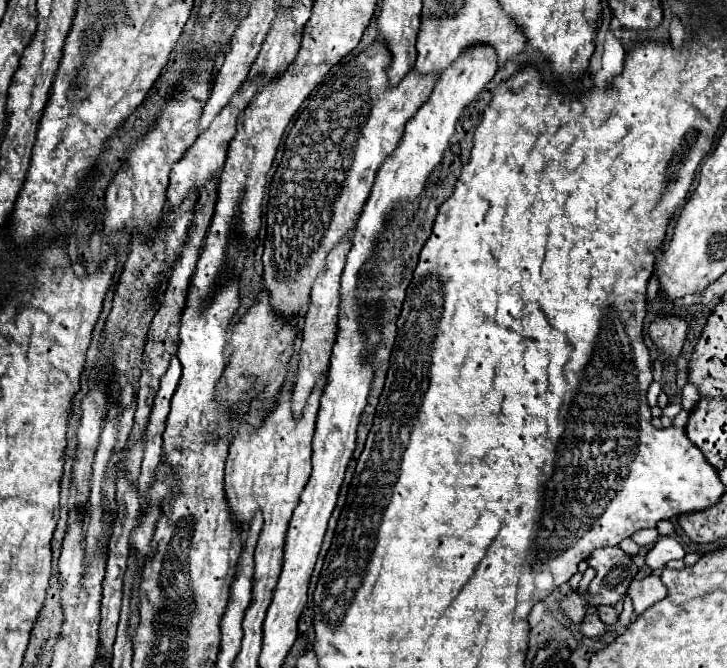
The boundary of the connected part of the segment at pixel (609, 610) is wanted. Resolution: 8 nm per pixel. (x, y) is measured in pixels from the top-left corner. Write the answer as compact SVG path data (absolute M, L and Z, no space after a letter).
M601 605L601 607L597 607L597 611L599 611L599 617L601 617L601 621L603 621L603 623L607 623L607 625L615 625L615 623L617 623L617 619L619 619L619 615L617 615L615 607Z

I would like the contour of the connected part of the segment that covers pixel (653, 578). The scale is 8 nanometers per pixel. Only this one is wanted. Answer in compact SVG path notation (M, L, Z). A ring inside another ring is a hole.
M649 575L643 581L633 581L629 585L629 595L633 599L633 607L635 613L641 615L643 611L647 611L651 605L655 605L657 601L667 597L667 587L661 583L661 579L657 575Z

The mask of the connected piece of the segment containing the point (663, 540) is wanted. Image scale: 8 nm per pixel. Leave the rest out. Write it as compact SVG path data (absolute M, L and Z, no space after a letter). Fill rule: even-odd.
M659 537L659 541L653 545L653 549L647 553L645 563L649 569L663 569L667 561L671 559L683 559L685 549L683 545L673 537Z

